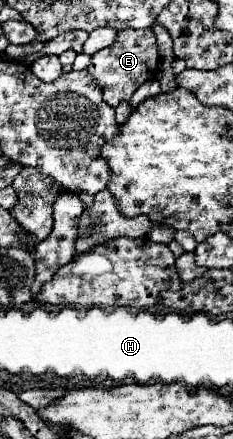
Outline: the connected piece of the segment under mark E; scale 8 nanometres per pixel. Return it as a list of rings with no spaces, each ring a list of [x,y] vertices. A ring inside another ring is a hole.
[[[126,29],[118,31],[118,39],[112,47],[106,47],[92,55],[92,61],[88,65],[90,75],[102,85],[104,89],[104,101],[112,107],[116,107],[120,101],[128,101],[132,93],[148,79],[152,79],[158,73],[160,61],[156,51],[156,37],[152,29]]]

